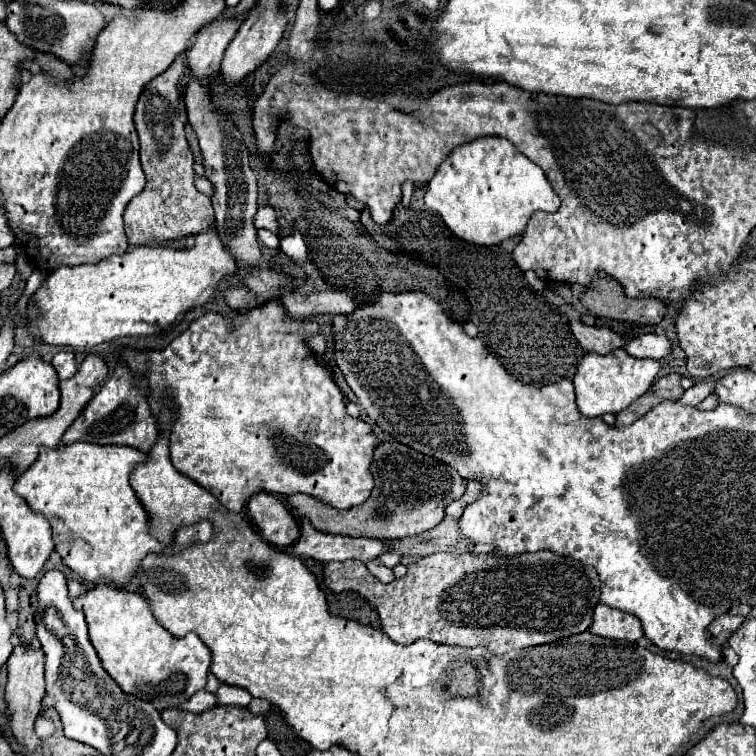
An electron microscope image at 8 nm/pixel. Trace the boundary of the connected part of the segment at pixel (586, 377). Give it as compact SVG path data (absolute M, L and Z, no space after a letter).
M618 348L606 356L586 354L574 376L576 406L578 406L580 414L586 418L598 418L606 412L616 414L616 412L624 410L626 406L630 406L644 392L648 392L658 370L660 370L660 364L656 360L632 358L630 354L622 352L622 348Z

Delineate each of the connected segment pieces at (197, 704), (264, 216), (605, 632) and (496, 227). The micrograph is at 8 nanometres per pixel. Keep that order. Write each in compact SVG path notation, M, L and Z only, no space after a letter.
M200 690L194 694L194 698L190 702L186 702L182 708L188 708L188 710L194 710L194 712L206 712L210 708L214 708L218 704L216 700L216 694Z
M258 206L258 212L254 216L254 226L256 228L268 228L268 230L278 232L276 218L274 218L274 212L272 212L270 206Z
M598 604L594 608L594 620L588 628L596 636L612 638L612 640L630 640L636 642L642 636L640 620L634 614Z
M482 136L454 148L430 180L424 202L428 208L436 210L442 216L444 224L458 238L480 246L492 246L506 238L514 238L522 234L526 222L534 212L554 212L560 206L560 198L552 190L542 168L526 158L522 152L518 152L518 148L514 148L514 144L510 140L504 140L502 136Z

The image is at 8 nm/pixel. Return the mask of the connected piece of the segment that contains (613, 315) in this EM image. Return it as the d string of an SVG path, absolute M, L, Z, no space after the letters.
M602 274L582 294L582 304L596 316L610 320L626 320L636 324L658 324L666 312L666 304L658 298L630 298L622 286Z

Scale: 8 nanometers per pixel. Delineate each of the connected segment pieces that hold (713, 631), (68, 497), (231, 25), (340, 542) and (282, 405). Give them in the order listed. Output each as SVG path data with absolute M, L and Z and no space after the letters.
M722 614L722 616L718 616L718 618L710 624L708 632L710 632L712 638L718 638L720 634L732 634L732 632L736 632L736 628L738 628L742 622L744 622L742 616L728 616L728 614Z
M74 442L70 446L62 448L42 448L38 460L16 480L14 492L20 494L28 504L32 512L44 514L46 520L52 526L56 552L60 550L60 556L64 564L78 574L84 582L96 586L98 582L114 582L116 586L126 586L130 578L138 572L140 562L146 554L178 554L186 546L192 546L196 542L210 542L214 538L212 524L208 520L200 520L194 526L178 526L174 532L174 542L170 546L160 544L150 534L150 516L138 496L134 494L134 488L130 486L130 474L132 468L140 462L146 462L146 454L138 452L136 448L126 446L96 446L90 442Z
M240 18L214 20L194 36L190 50L186 50L186 58L190 70L202 80L202 84L208 84L208 76L220 70L222 52L234 38L234 32L238 32L240 24Z
M302 518L302 532L296 540L292 552L294 556L314 558L322 562L342 562L348 558L362 560L363 563L376 558L386 550L386 540L374 540L374 538L352 538L352 536L338 536L328 532L318 532L310 520Z
M270 300L262 306L256 306L248 312L206 312L202 318L194 320L186 332L176 336L176 340L162 348L162 350L138 350L138 348L120 348L118 360L128 364L130 372L134 374L136 382L144 382L148 388L148 404L150 410L158 422L160 430L168 432L170 440L170 458L178 472L198 482L202 488L206 488L212 496L216 496L222 506L226 506L230 512L242 512L248 498L258 492L274 492L280 496L292 496L292 494L310 494L320 498L322 502L334 506L334 508L352 508L362 504L374 486L372 474L368 470L372 462L372 450L378 444L378 438L372 434L372 428L368 422L360 418L352 418L346 414L346 404L340 388L336 386L332 374L312 358L312 348L308 344L310 336L320 334L320 324L316 320L296 320L292 318L282 304Z

